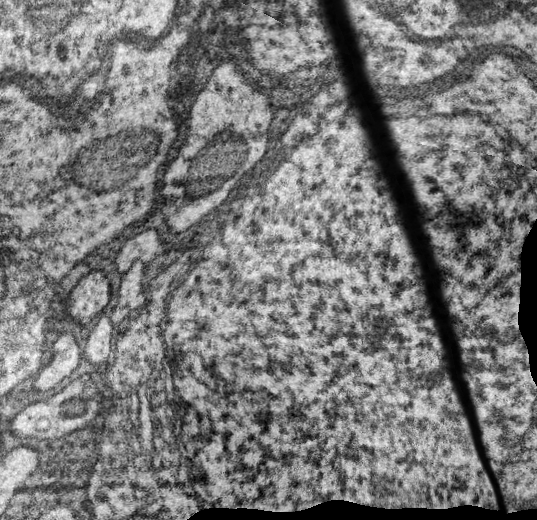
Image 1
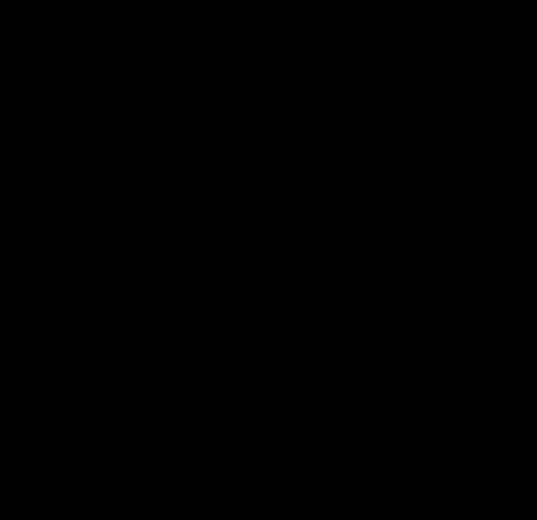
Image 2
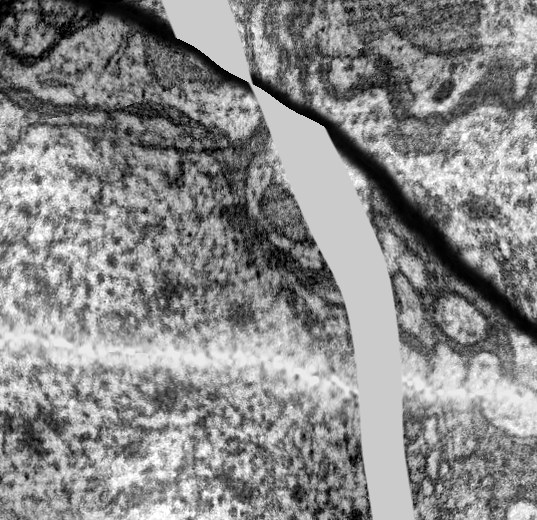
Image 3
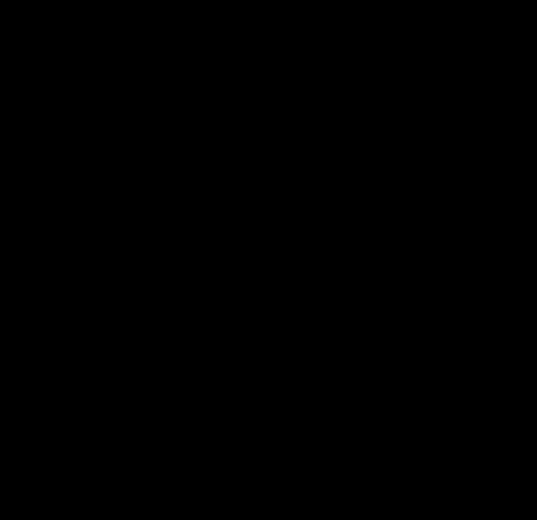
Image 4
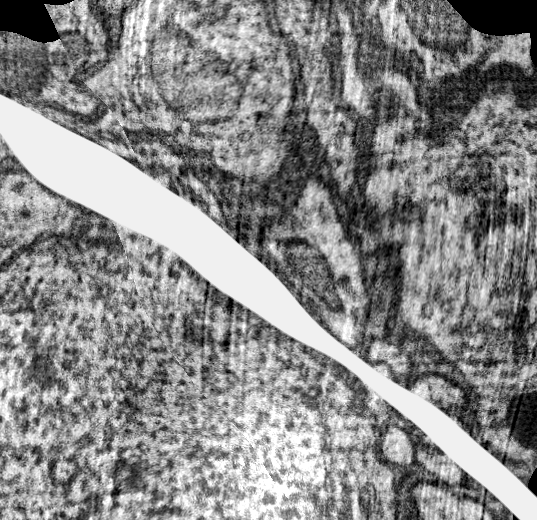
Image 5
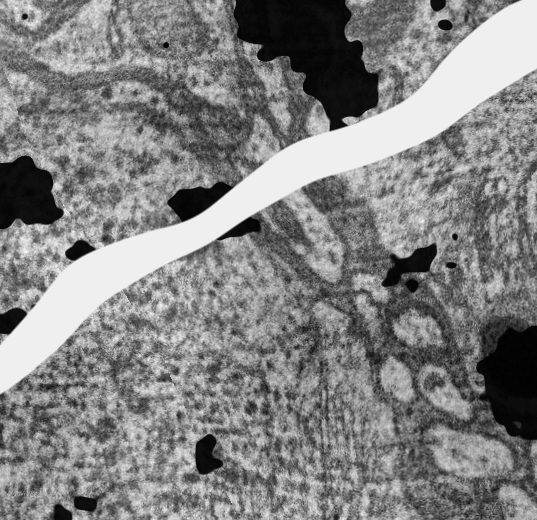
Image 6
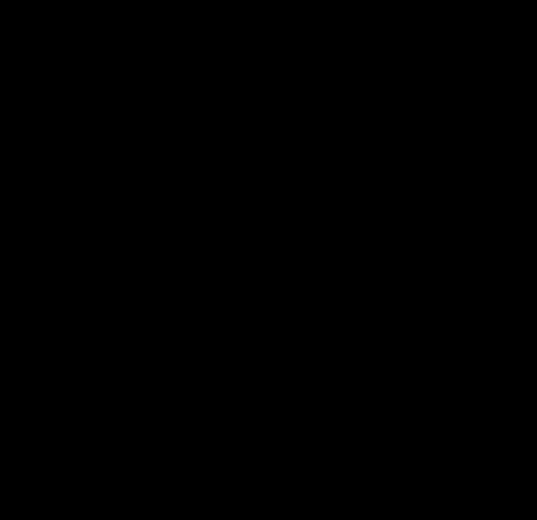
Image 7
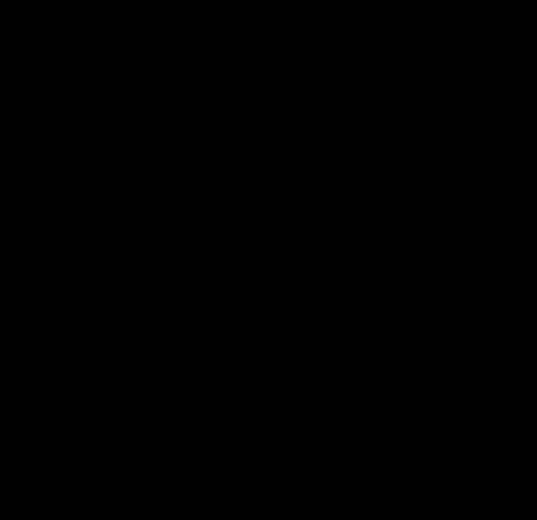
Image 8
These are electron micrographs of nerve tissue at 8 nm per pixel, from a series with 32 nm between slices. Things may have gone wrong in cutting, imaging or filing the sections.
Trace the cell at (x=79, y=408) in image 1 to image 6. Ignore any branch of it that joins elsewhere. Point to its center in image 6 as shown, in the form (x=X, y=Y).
(x=472, y=455)

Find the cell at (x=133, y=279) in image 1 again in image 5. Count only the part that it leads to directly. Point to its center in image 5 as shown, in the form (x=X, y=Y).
(x=375, y=401)

